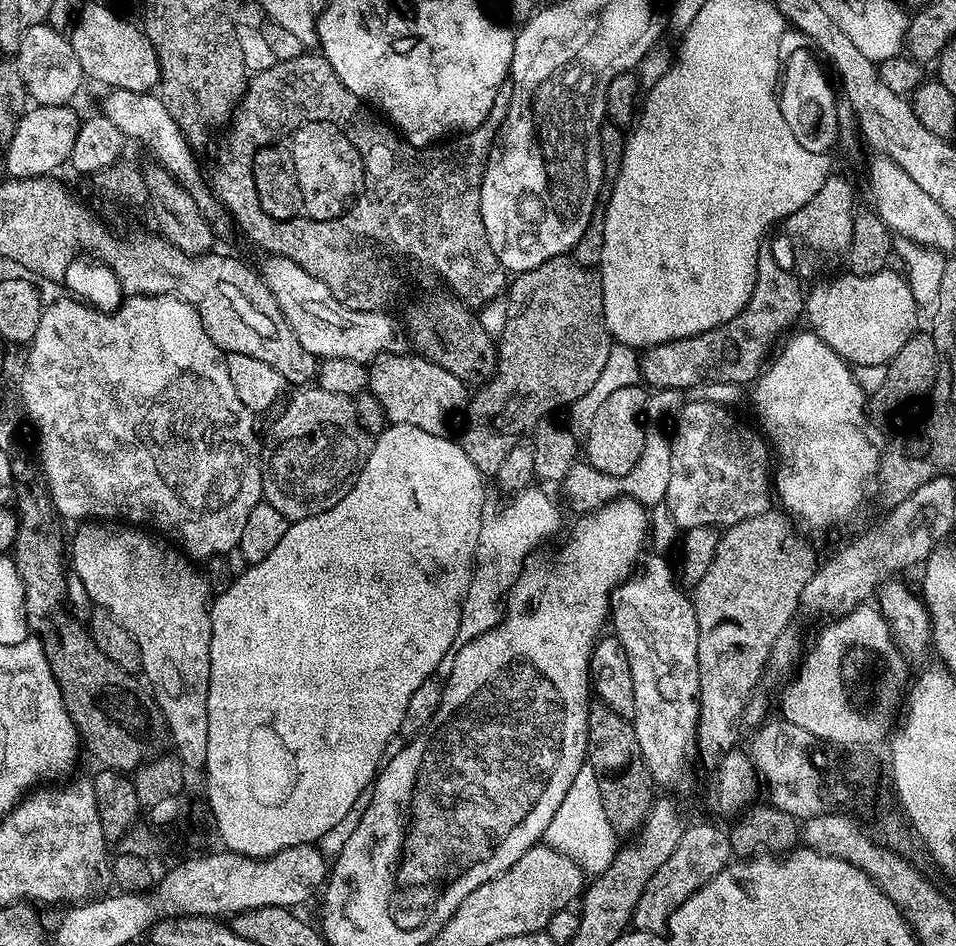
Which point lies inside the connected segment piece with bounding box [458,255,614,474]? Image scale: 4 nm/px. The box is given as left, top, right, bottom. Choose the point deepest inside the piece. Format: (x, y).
(554, 346)

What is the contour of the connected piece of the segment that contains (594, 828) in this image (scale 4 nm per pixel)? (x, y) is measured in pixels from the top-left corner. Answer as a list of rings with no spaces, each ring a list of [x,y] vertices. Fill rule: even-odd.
[[[587,762],[579,768],[570,784],[557,813],[544,831],[543,843],[549,848],[566,854],[590,878],[600,876],[613,862],[618,851],[618,837],[609,824],[602,807],[596,771]]]

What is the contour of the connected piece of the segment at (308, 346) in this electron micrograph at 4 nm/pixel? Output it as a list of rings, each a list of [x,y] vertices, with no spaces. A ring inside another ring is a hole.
[[[269,255],[265,260],[268,261],[262,267],[263,282],[274,294],[278,310],[282,310],[286,322],[290,322],[294,338],[298,338],[298,342],[311,356],[346,358],[367,365],[385,352],[399,349],[401,333],[397,321],[395,324],[387,316],[387,311],[350,310],[350,306],[342,306],[342,302],[334,298],[326,282],[314,278],[290,258]]]

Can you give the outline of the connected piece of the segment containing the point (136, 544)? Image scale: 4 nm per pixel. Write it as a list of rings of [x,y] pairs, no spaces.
[[[84,522],[79,525],[80,528],[72,536],[72,560],[70,556],[70,568],[76,571],[76,576],[80,579],[80,584],[84,587],[84,592],[93,600],[97,609],[104,609],[108,615],[116,619],[133,636],[141,650],[140,668],[144,672],[143,679],[152,683],[150,687],[151,695],[156,701],[156,705],[162,710],[164,722],[168,726],[168,735],[170,737],[171,747],[175,755],[179,757],[180,763],[185,769],[196,770],[203,769],[206,762],[206,746],[210,742],[210,718],[208,717],[208,691],[210,690],[210,622],[212,614],[210,611],[210,589],[207,579],[203,575],[196,573],[197,565],[183,551],[175,547],[167,548],[164,544],[159,544],[155,540],[155,535],[141,530],[136,526],[125,526],[120,522]]]

